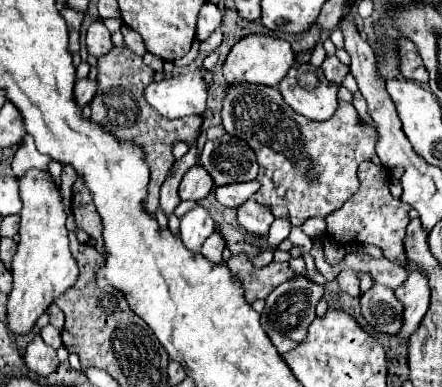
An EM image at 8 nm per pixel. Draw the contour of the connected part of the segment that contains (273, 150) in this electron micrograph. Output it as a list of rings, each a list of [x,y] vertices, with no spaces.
[[[233,85],[227,91],[223,101],[223,127],[227,133],[241,137],[253,147],[259,163],[257,181],[261,183],[259,191],[253,195],[263,205],[283,205],[289,211],[293,225],[303,225],[309,217],[327,217],[331,211],[339,209],[357,189],[357,167],[361,161],[367,161],[375,155],[375,131],[367,121],[361,121],[355,107],[347,101],[339,101],[339,109],[327,121],[311,121],[295,113],[273,87],[263,85]]]

